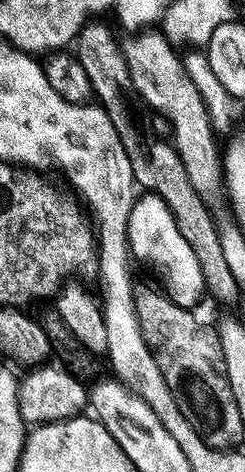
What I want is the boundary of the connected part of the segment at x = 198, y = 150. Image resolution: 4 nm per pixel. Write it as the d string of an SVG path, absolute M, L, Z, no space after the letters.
M145 30L134 35L128 45L124 45L125 61L131 70L131 82L137 95L155 113L173 124L172 139L177 153L181 155L183 166L191 178L191 186L206 202L214 202L225 192L223 158L218 152L219 136L213 131L208 108L200 97L191 78L185 72L182 59L173 50L174 45L161 30Z

